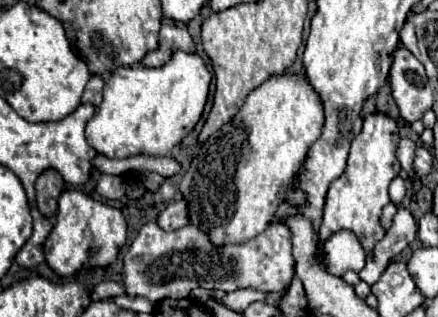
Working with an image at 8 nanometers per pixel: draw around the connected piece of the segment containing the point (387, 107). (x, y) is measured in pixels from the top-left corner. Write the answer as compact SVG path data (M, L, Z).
M384 84L380 90L378 90L378 96L375 94L365 101L361 110L361 116L365 117L365 113L372 112L373 110L380 110L380 112L386 112L388 116L392 116L394 120L400 120L398 116L398 106L392 98L392 92L390 92L390 84Z

